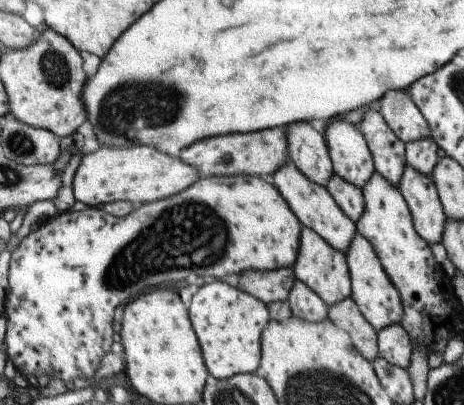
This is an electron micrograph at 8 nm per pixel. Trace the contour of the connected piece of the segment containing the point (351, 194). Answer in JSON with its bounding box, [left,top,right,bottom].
[325,173,363,221]

